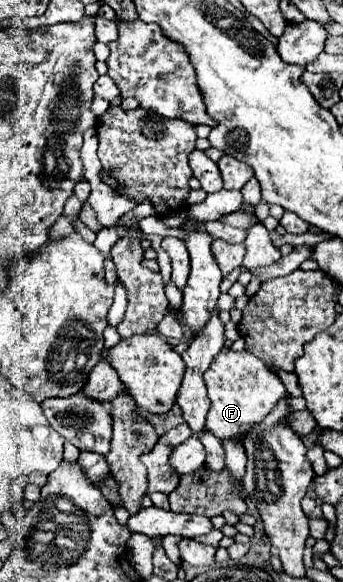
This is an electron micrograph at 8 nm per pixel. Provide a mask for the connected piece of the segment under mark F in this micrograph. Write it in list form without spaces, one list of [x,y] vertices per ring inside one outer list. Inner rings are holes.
[[[249,350],[241,352],[221,352],[213,358],[211,366],[203,374],[207,396],[211,400],[211,408],[207,414],[207,430],[217,438],[233,438],[243,436],[253,426],[261,424],[263,418],[275,408],[275,404],[287,394],[283,382],[269,366],[253,356]]]

